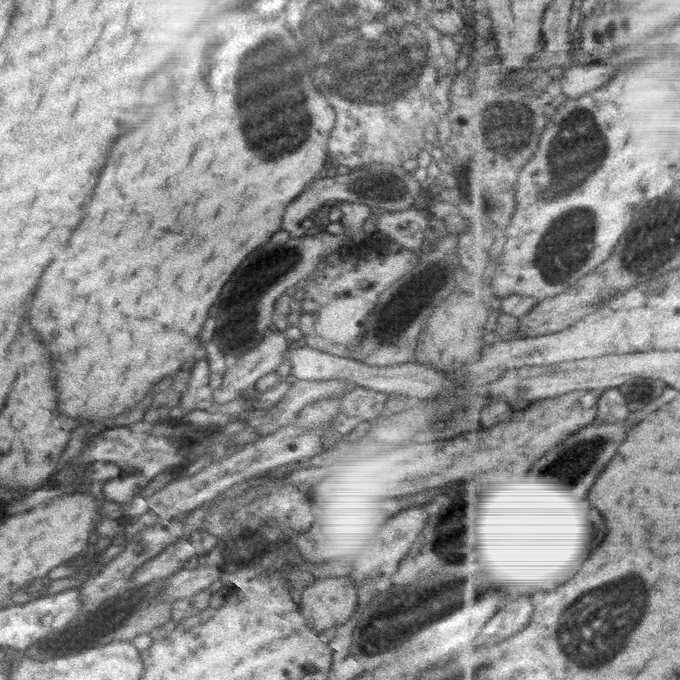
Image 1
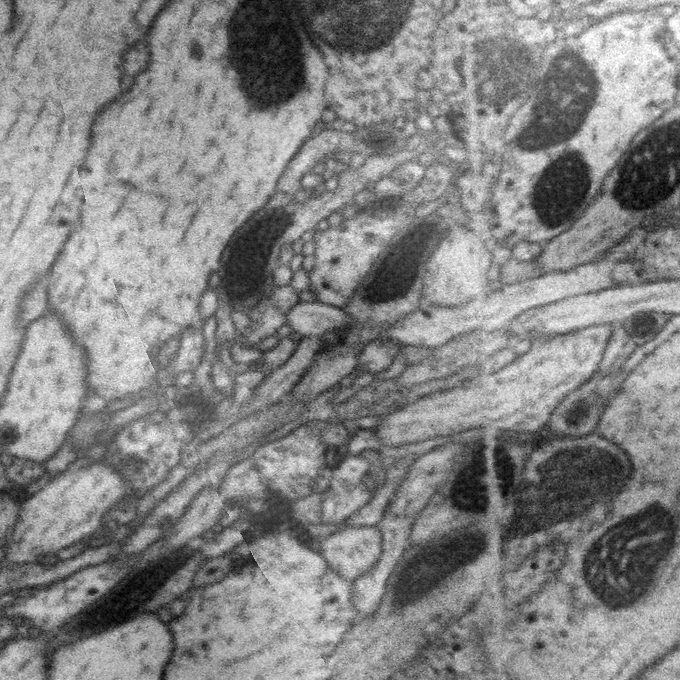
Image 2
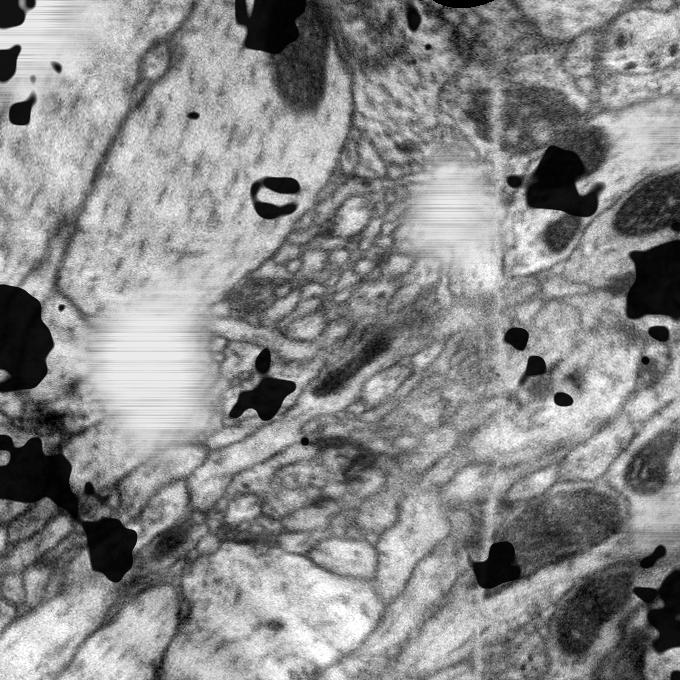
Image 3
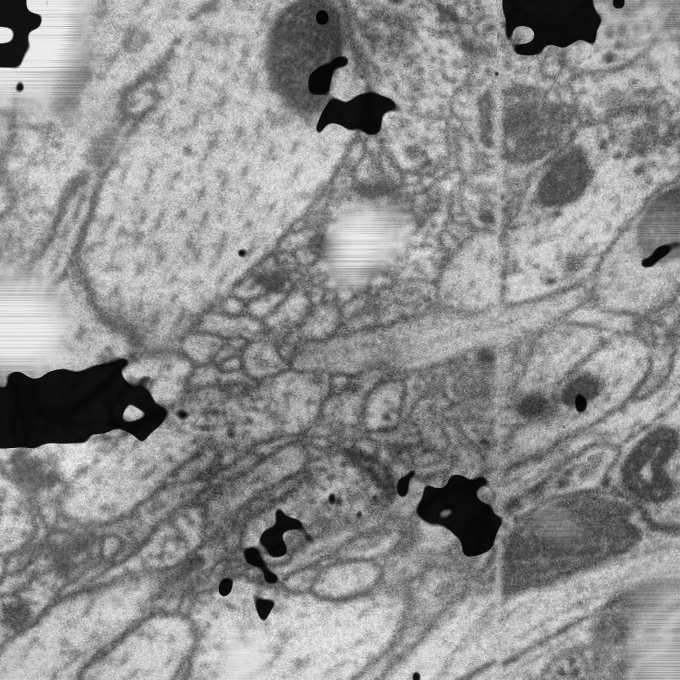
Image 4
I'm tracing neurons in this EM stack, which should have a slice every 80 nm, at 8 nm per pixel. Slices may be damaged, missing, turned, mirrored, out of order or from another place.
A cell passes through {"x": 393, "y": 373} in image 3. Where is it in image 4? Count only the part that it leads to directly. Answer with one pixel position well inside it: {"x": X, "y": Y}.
{"x": 382, "y": 407}

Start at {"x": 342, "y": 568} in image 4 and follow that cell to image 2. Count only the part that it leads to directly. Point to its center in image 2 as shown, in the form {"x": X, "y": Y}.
{"x": 350, "y": 551}

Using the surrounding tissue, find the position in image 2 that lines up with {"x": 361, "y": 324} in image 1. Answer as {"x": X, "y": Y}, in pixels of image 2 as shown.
{"x": 367, "y": 277}

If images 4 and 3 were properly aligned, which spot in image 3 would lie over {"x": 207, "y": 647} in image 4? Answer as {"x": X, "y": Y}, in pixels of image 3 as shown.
{"x": 206, "y": 604}

